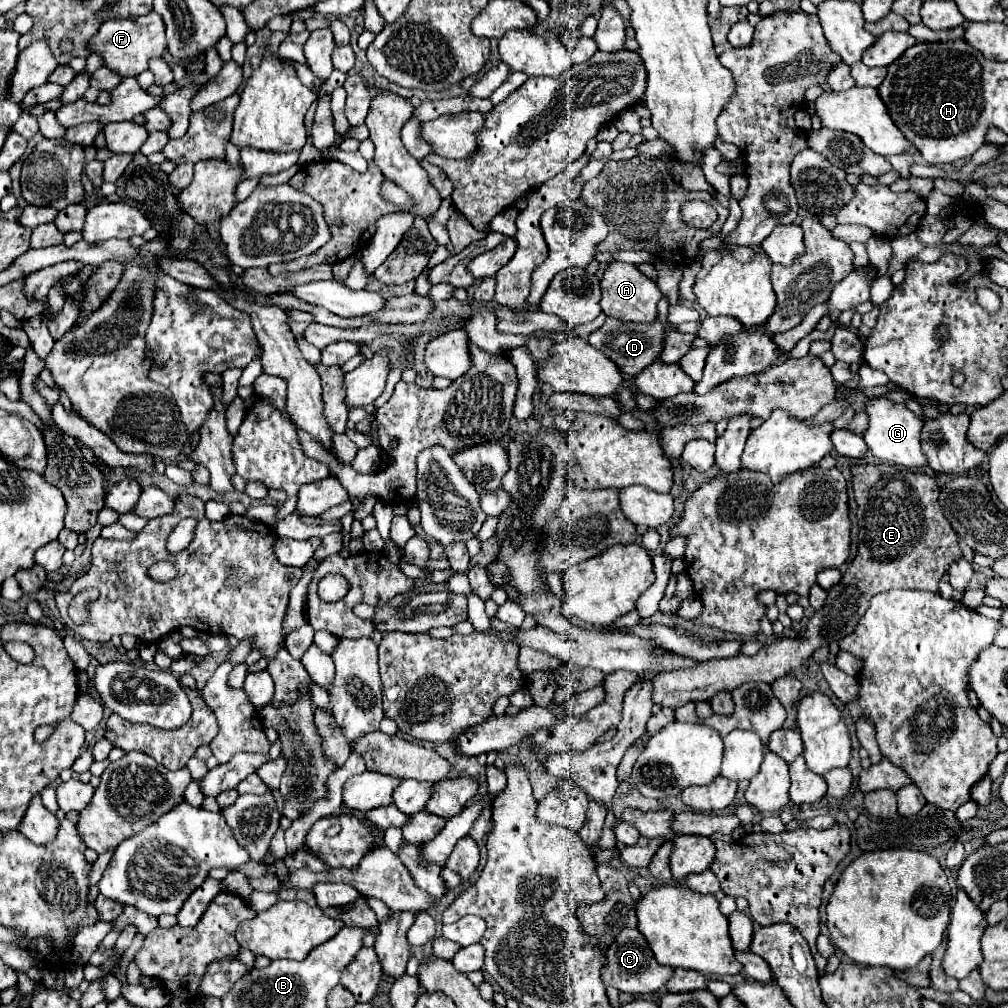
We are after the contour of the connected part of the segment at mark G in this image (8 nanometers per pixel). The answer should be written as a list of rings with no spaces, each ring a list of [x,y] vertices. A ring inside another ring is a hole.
[[[872,398],[868,400],[866,412],[870,414],[870,426],[864,432],[864,440],[870,448],[870,452],[888,464],[900,464],[906,468],[924,468],[928,464],[924,452],[922,452],[922,444],[920,444],[920,434],[924,428],[924,418],[914,414],[912,410],[908,410],[904,404],[894,404],[890,400],[884,398]]]

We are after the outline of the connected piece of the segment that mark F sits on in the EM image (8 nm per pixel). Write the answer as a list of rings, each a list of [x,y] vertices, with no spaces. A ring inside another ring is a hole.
[[[154,10],[144,14],[144,16],[128,16],[128,18],[110,18],[100,26],[100,32],[96,34],[96,38],[92,38],[92,48],[94,52],[98,52],[104,60],[106,66],[112,70],[118,70],[118,74],[122,78],[128,76],[138,76],[140,72],[144,72],[148,68],[148,60],[150,58],[160,58],[162,52],[166,50],[166,36],[164,36],[164,20],[160,14],[156,14]]]

